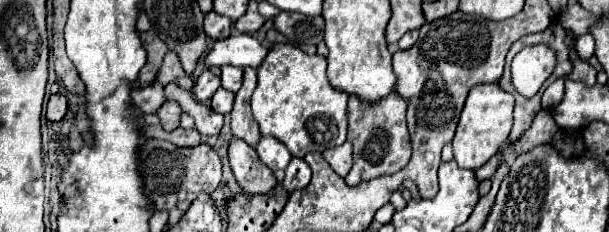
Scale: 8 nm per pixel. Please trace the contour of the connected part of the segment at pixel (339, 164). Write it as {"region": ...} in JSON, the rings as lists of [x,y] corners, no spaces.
{"region":[[[349,142],[329,148],[323,152],[323,158],[331,164],[331,168],[339,174],[339,176],[347,176],[347,172],[351,170],[351,154],[353,154],[353,146]]]}

